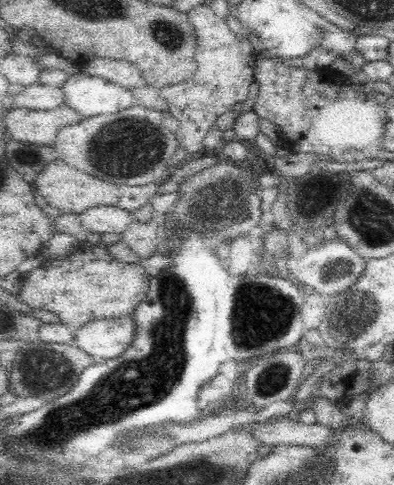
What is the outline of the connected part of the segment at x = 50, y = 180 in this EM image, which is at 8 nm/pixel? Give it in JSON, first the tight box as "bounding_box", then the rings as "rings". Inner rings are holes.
{"bounding_box":[32,158,159,214],"rings":[[[58,158],[54,162],[46,164],[44,170],[38,174],[32,184],[35,193],[44,196],[48,205],[58,208],[63,213],[80,214],[97,206],[113,206],[130,212],[139,210],[156,194],[159,182],[152,182],[144,186],[112,184],[101,178],[80,172]]]}

